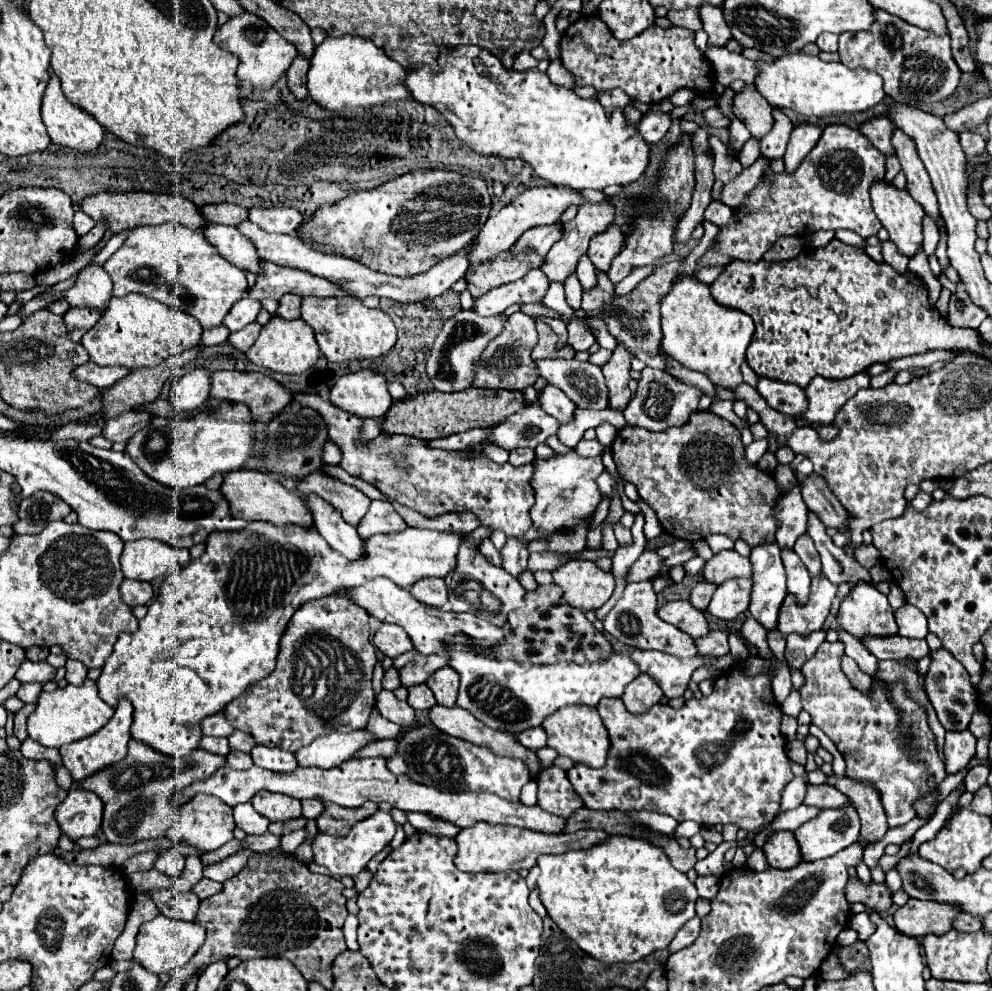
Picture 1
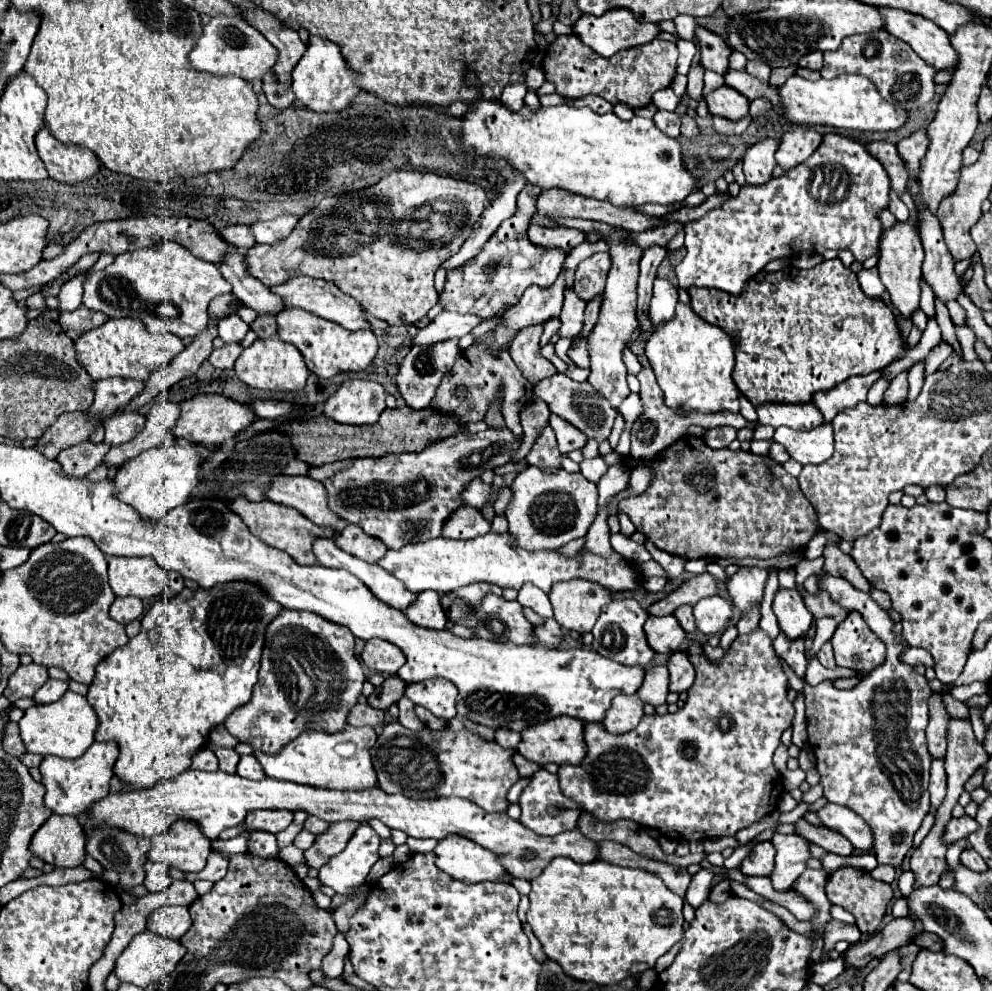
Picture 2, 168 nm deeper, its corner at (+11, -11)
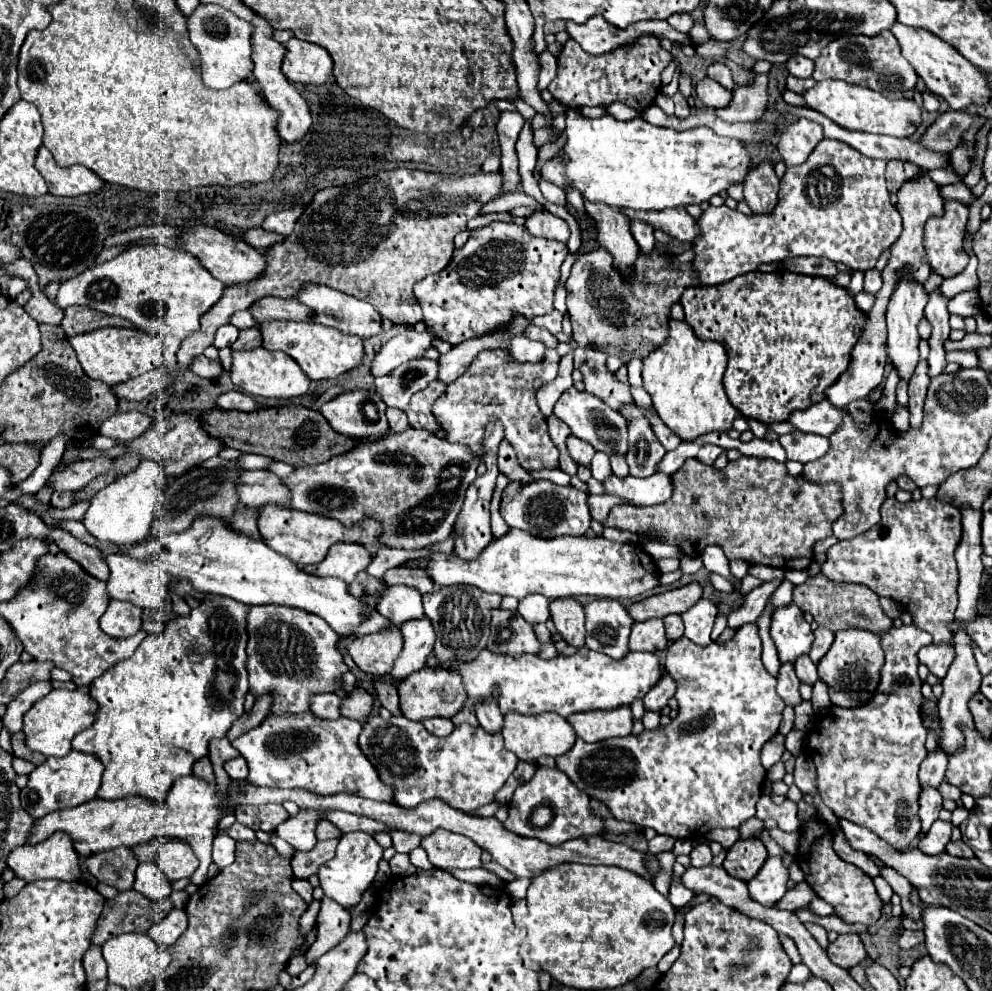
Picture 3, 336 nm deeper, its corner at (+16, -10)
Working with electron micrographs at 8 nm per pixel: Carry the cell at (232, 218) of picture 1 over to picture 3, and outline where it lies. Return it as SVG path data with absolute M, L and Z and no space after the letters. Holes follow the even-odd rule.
M250 228L246 234L244 234L244 242L248 242L250 246L254 246L256 250L266 250L270 248L272 244L280 242L284 236L276 234L276 232L266 232L262 228Z

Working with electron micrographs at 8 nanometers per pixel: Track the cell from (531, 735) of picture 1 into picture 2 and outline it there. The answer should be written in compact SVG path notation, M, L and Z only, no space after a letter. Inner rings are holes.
M497 729L495 731L495 741L501 745L501 747L517 747L517 743L521 741L521 735L515 733L515 731L509 731L509 729Z

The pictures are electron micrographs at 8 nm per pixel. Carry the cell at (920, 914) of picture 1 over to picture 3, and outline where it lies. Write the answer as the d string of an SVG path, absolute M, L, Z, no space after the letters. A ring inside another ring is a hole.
M846 934L846 936L838 936L836 942L832 942L828 946L828 956L830 960L844 968L844 970L850 970L858 964L862 964L866 958L868 958L868 952L864 948L864 942L856 936L856 934Z

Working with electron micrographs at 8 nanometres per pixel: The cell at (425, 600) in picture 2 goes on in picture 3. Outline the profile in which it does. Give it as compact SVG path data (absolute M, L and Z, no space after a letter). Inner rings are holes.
M428 616L416 622L404 622L400 630L404 636L404 648L392 670L392 676L398 682L426 666L426 658L430 656L436 642L436 632L434 632L432 622L428 622Z

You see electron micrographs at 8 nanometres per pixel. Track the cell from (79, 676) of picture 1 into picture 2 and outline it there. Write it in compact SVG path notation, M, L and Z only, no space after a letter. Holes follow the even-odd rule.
M47 679L47 683L33 695L33 703L45 705L45 703L53 703L57 699L61 699L61 695L67 691L67 681L59 681L59 679Z

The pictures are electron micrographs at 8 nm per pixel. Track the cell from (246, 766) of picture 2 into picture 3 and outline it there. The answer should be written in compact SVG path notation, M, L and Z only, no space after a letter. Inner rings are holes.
M242 756L228 760L228 762L224 764L224 768L226 768L228 776L234 778L234 780L236 780L236 778L238 778L238 780L244 780L244 778L248 776L248 766L246 766L246 762L244 762Z

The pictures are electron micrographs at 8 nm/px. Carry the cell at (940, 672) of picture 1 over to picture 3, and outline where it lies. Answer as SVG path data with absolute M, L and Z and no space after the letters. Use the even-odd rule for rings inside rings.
M936 748L932 752L928 752L928 756L924 758L922 766L920 766L920 784L924 786L940 786L940 782L944 780L944 772L946 772L946 764L948 764L948 756Z

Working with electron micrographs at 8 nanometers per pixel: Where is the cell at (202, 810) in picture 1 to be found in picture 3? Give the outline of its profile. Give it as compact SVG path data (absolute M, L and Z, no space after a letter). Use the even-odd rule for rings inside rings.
M168 840L162 844L160 852L156 854L156 865L160 866L162 874L174 882L184 876L192 876L198 868L198 858L192 848L182 840Z

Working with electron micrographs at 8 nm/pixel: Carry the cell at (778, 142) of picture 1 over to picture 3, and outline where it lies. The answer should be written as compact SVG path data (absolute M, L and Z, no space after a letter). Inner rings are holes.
M762 160L758 166L754 166L742 182L748 206L758 214L770 212L778 200L778 182L780 180L774 174L770 160Z

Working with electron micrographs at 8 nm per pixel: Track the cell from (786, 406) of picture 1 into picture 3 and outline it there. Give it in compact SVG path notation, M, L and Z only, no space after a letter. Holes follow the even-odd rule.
M824 400L812 404L808 410L794 410L788 422L800 432L830 436L832 430L836 430L842 422L842 410L834 408L828 400Z

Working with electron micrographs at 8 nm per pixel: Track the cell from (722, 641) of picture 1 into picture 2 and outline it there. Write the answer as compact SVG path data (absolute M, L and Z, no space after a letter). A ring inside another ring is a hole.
M677 651L671 655L667 669L669 669L669 691L681 693L693 685L695 671L693 671L693 665L689 665L689 659L683 655L683 651Z

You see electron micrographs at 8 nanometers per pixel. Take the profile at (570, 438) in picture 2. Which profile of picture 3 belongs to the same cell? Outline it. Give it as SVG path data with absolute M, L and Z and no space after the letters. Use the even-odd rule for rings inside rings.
M570 434L570 436L566 438L566 446L568 446L568 452L570 452L570 456L574 458L576 464L590 466L590 460L592 460L592 456L594 456L592 446L588 446L586 442L580 442L580 438L576 438L574 434Z

